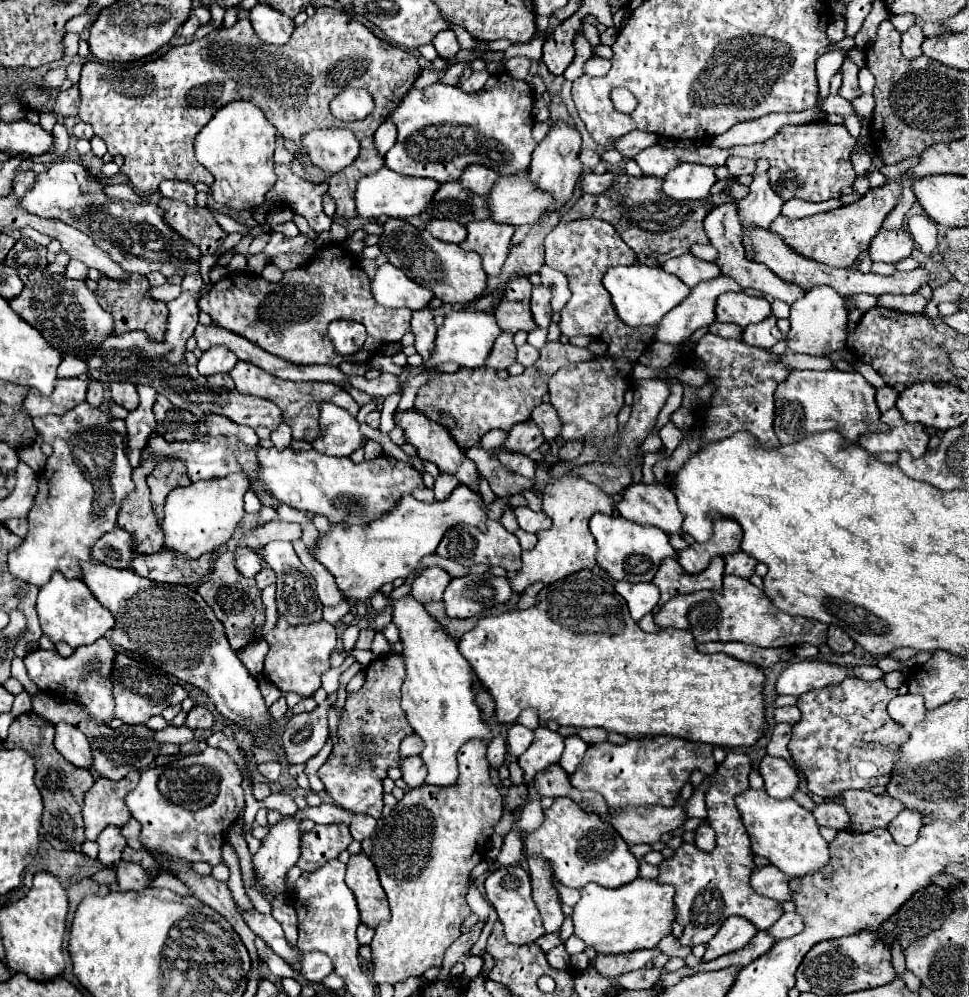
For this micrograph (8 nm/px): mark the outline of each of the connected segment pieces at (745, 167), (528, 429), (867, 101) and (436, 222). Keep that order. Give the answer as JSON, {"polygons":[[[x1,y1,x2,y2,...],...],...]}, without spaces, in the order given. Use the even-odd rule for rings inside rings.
{"polygons":[[[729,157,729,161,725,163,731,175,751,175,755,171,755,161,747,159,747,157]],[[525,421,521,425,513,425,513,429,509,431,507,441,501,447,495,447,489,451,489,455,497,457,503,449,505,451,513,451,513,453,523,453,529,455,531,451,535,451,537,447,541,447,543,443,543,433,539,431,539,427,533,421]],[[861,95,861,97,855,97,851,103,853,103,853,107,861,119,869,119,873,113,873,107,875,107,875,97,873,95]],[[431,219,427,231,433,237,439,237,441,241,457,243,457,245,467,237,467,229,463,225,457,225,457,221,449,221,449,219]]]}

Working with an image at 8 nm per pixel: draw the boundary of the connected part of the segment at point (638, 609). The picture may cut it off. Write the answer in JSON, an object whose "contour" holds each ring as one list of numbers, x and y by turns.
{"contour":[[615,583,617,593,627,601,629,613,635,621,641,621,659,603,659,589,653,583]]}

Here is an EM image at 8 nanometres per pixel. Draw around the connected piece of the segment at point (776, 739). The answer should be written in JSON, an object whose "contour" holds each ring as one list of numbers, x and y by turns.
{"contour":[[777,723,773,729,773,735,771,735,771,741,767,745,767,753,773,757,783,757,783,759,793,761,789,755,789,749,787,749,789,739,791,739,791,727,785,723]]}

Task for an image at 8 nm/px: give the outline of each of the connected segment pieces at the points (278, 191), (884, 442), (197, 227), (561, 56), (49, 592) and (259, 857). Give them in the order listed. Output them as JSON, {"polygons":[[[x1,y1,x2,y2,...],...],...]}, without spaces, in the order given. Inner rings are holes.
{"polygons":[[[275,165,277,183,265,195,267,199,279,199,283,205,291,207,297,215,305,217,315,229,315,233,327,231,331,227,331,219,323,213,323,197,327,193,327,185,315,185,295,175,291,165]],[[897,409,881,413,881,421,891,427,889,433,867,433,859,437,861,447,883,453,883,451,909,451,915,459,925,455,929,435,919,423,907,423]],[[167,197,159,201,159,207,163,209,165,223,173,227,179,237,197,245,203,255,213,255,227,237,207,207,191,209,185,203]],[[575,11,551,35,547,35,543,45,543,63,553,75,563,75,563,71,573,63,573,57,575,57,573,37,581,29,583,17,585,15,577,15]],[[53,573,51,581,39,589,37,613,43,635,47,635,53,643,65,641,73,649,91,645,93,641,103,637,115,623,111,611,101,607,101,603,95,599,89,587,81,583,81,579,65,579,61,573]],[[295,815,281,817,281,821,277,825,269,827,267,837,261,843,261,849,253,855,255,873,259,875,259,879,261,879,263,887,265,887,265,893,277,895,277,893,283,891,285,875,297,863,299,851,301,851,301,819,297,819]]]}

